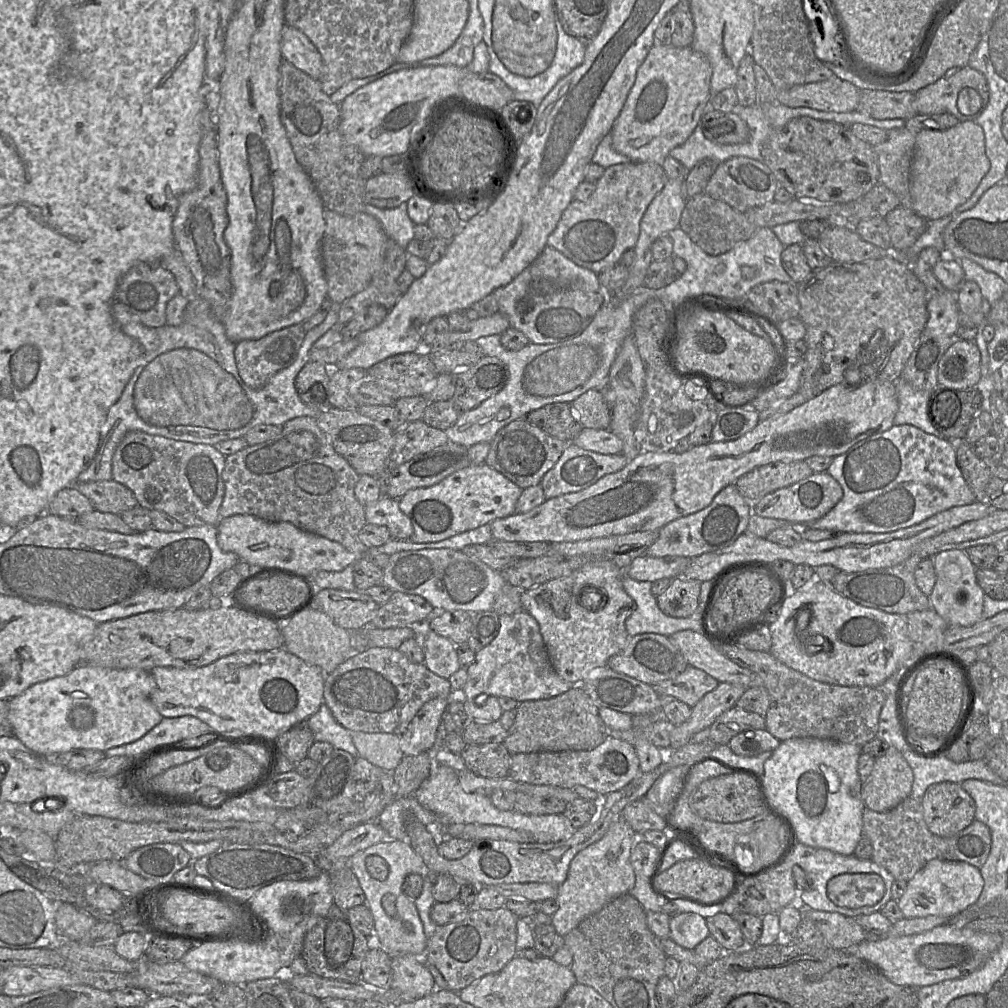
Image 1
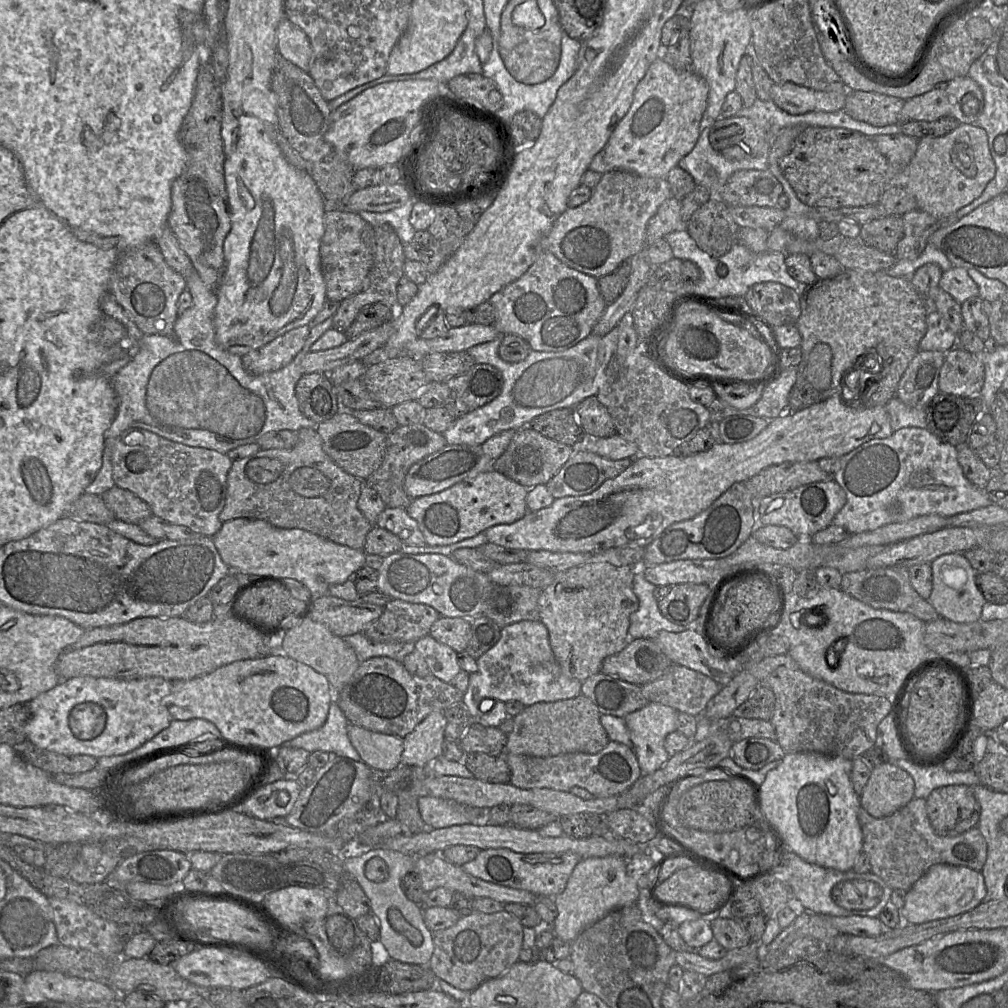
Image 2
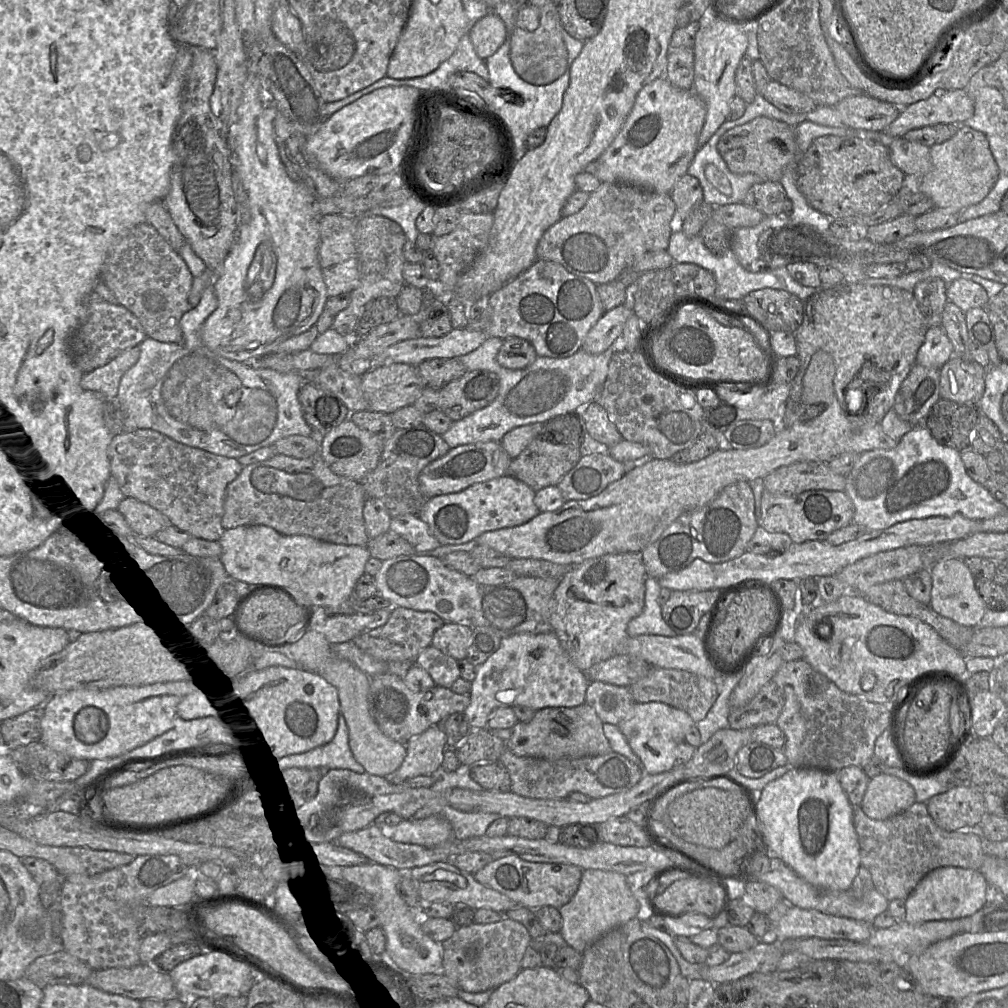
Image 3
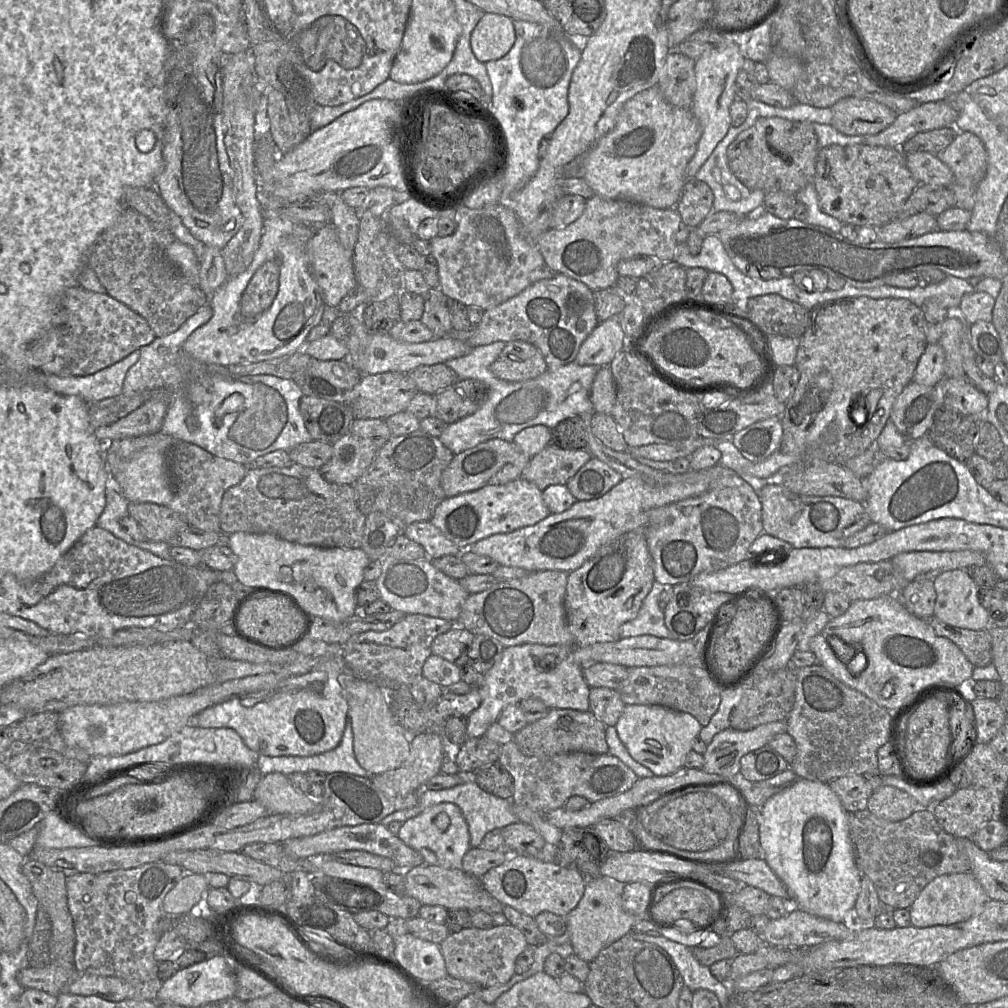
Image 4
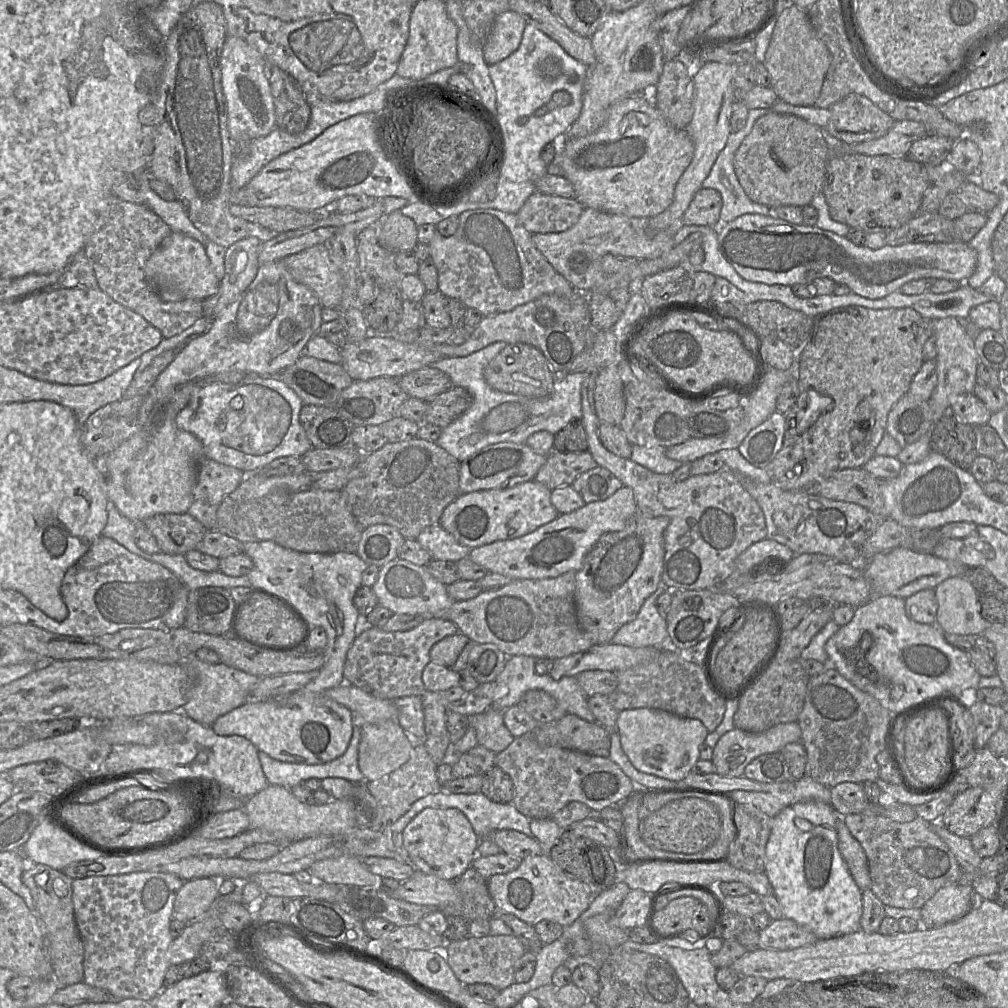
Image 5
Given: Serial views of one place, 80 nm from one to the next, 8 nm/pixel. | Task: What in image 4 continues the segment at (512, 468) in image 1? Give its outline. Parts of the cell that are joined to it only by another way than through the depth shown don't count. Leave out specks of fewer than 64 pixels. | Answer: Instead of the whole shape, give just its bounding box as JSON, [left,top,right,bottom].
[520,444,591,491]

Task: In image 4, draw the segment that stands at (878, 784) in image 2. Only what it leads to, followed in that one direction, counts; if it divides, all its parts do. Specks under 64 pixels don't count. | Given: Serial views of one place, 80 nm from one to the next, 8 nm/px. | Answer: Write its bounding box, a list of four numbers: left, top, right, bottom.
[867,784,925,822]

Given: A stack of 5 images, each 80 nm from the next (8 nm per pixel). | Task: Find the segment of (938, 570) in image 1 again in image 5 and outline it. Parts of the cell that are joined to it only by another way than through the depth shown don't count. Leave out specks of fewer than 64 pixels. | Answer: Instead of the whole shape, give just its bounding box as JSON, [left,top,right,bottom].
[935,576,990,634]

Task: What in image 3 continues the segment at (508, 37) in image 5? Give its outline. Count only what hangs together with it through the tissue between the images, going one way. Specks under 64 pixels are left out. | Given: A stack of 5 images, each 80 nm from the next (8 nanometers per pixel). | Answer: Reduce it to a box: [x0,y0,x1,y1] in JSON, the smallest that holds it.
[470,12,506,60]

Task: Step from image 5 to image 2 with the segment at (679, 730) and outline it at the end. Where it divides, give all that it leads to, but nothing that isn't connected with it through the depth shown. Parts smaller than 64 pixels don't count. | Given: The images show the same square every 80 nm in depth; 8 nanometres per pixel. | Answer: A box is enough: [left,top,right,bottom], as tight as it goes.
[624,702,677,775]

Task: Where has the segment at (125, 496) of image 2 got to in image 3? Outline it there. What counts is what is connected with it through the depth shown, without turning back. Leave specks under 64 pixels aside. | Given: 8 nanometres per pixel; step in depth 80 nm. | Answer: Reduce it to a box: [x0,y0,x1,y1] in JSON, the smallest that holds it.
[118,497,171,537]

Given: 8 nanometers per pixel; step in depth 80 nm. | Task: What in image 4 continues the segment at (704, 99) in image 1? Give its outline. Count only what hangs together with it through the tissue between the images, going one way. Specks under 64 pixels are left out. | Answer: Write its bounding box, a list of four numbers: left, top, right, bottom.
[580,86,702,209]

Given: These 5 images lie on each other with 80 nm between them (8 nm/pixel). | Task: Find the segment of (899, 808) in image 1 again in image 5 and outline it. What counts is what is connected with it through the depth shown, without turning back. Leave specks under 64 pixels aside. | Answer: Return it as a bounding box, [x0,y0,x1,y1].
[844,804,967,909]

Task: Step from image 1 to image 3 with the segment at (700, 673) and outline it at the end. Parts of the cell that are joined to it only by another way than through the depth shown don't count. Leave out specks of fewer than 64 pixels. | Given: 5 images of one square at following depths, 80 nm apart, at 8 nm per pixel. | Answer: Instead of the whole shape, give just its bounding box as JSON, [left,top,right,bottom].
[630,668,718,723]

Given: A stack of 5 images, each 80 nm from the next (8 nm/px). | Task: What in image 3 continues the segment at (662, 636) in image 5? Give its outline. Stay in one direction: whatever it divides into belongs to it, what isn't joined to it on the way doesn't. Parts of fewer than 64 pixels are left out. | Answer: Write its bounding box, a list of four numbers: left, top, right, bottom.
[627,576,676,637]

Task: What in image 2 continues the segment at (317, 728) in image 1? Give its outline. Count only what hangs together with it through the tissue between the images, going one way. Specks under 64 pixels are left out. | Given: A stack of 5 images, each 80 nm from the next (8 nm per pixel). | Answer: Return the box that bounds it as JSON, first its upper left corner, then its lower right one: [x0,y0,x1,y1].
[287,702,363,762]

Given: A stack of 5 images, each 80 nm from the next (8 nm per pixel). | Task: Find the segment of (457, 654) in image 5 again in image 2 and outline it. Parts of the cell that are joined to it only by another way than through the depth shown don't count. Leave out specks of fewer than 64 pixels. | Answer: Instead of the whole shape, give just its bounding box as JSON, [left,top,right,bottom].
[430,616,471,653]

